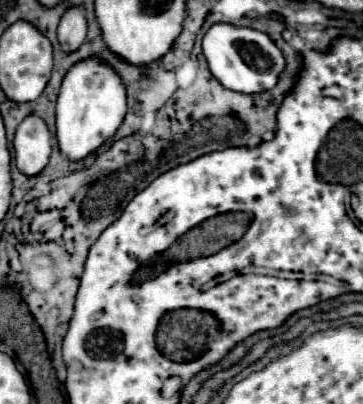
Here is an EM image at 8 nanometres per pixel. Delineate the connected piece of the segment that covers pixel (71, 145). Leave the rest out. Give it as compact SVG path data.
M102 58L80 60L64 76L56 104L56 138L60 150L70 160L82 160L92 154L122 124L126 114L126 88L118 72Z

